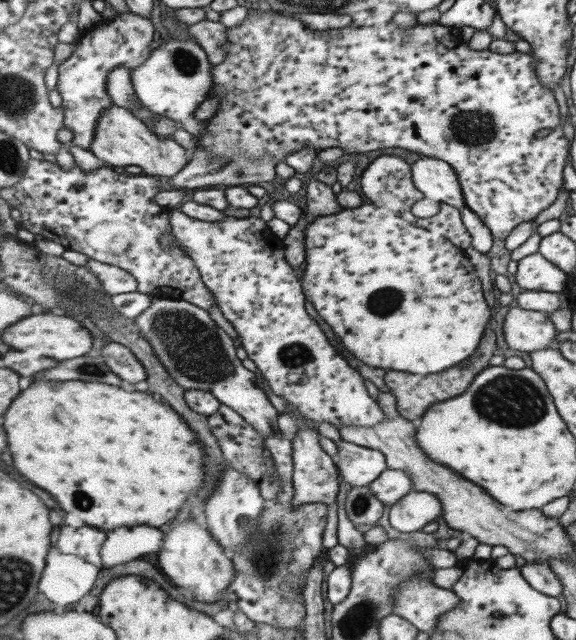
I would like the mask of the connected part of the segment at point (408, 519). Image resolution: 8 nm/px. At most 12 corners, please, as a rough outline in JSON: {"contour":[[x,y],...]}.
{"contour":[[413,489],[388,512],[401,533],[438,521],[441,504],[429,492]]}

